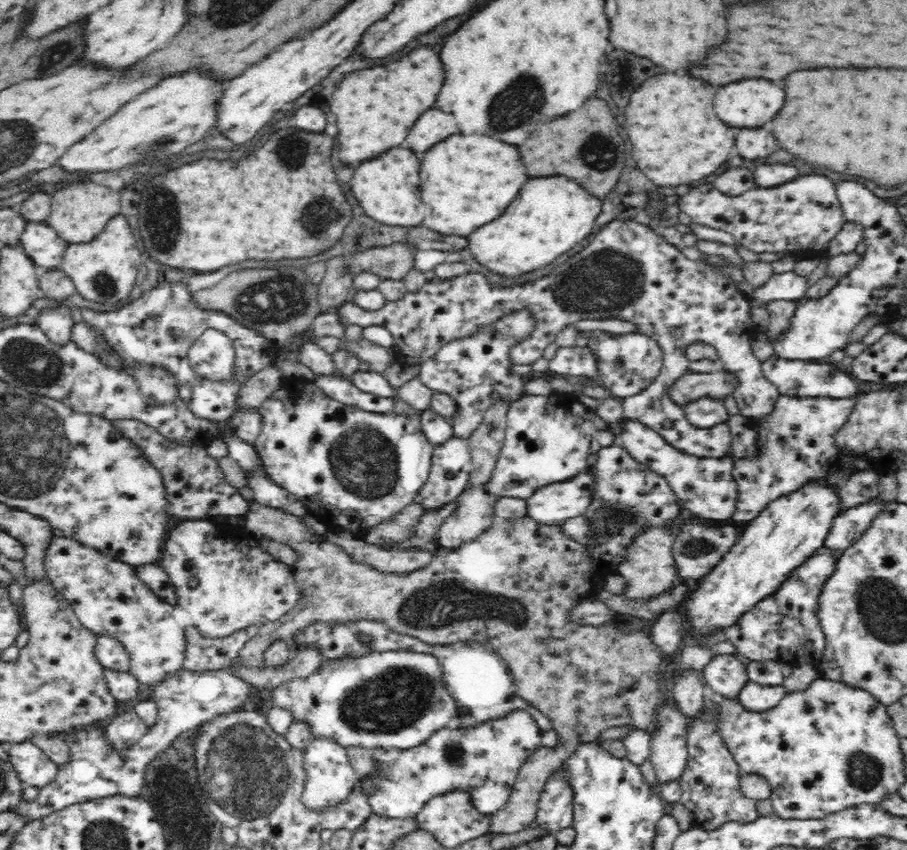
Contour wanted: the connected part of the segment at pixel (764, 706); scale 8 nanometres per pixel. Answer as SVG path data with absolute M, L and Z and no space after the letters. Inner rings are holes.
M748 679L737 693L736 701L746 712L766 712L774 708L785 695L783 686L761 686Z

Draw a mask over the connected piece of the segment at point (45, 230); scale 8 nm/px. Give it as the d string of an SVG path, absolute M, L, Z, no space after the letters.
M27 223L18 248L29 256L39 272L45 272L59 266L66 244L56 236L52 228L42 224Z

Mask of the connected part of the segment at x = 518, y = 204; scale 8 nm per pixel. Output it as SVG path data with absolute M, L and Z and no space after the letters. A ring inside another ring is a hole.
M528 180L504 216L492 220L492 224L486 224L468 236L468 250L472 258L488 272L502 278L516 278L548 266L552 260L574 248L590 234L598 212L600 202L570 180Z

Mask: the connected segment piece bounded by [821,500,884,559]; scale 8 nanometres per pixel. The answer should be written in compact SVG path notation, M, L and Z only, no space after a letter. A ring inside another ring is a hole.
M875 500L842 511L831 522L831 527L826 531L822 549L830 553L830 557L837 559L844 549L857 540L861 532L868 528L872 517L884 505L877 504Z

